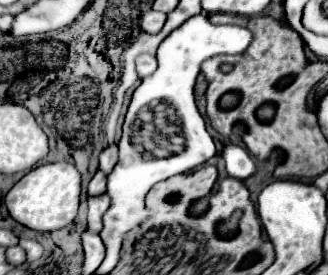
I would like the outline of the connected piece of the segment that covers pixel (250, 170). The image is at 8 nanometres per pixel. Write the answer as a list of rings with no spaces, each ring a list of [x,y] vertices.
[[[228,145],[228,147],[224,147],[222,157],[226,161],[226,171],[230,177],[246,181],[246,179],[252,179],[258,175],[258,165],[246,153],[246,149],[242,149],[238,145]]]

